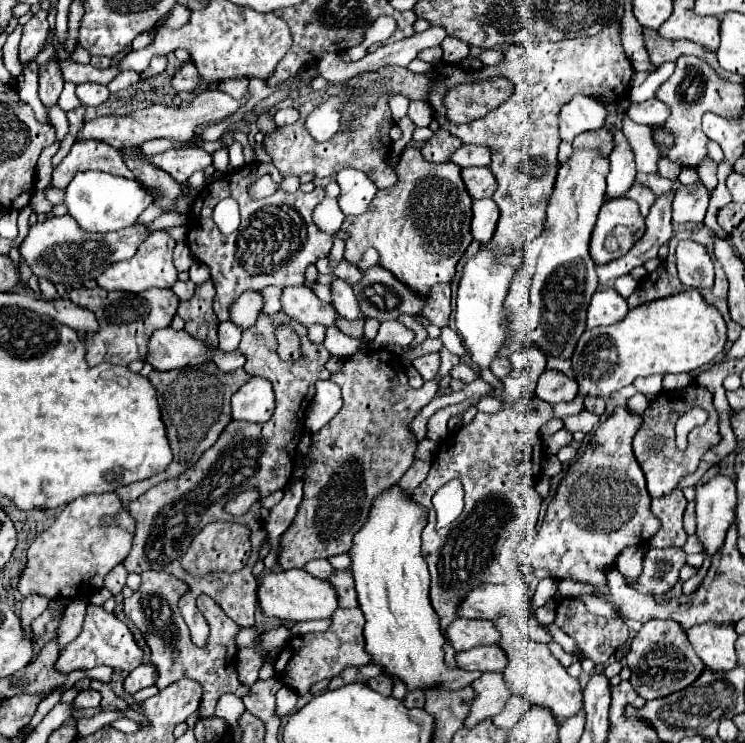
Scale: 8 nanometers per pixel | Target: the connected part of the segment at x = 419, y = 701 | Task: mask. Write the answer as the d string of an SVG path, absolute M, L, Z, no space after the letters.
M413 689L413 691L407 691L407 695L405 695L405 707L423 707L423 703L425 703L425 697L423 697L423 691L421 689Z

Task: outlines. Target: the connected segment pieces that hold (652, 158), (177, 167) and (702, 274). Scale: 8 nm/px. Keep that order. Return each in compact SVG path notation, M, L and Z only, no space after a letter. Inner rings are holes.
M623 113L623 123L621 123L621 131L627 137L633 155L635 155L635 165L639 173L647 173L647 175L657 175L657 161L659 161L659 151L653 145L651 139L651 129L645 125L639 125L627 117L627 113Z
M169 149L159 155L143 155L159 169L167 171L177 183L185 181L191 173L203 171L211 165L211 155L207 151L199 149Z
M679 241L677 271L681 283L695 289L709 289L713 285L713 263L703 245L695 241Z

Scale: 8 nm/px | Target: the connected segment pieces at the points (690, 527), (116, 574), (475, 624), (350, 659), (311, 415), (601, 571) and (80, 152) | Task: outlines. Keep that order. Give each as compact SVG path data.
M688 502L685 517L683 517L683 521L685 521L685 529L687 529L687 533L691 535L691 533L695 533L696 531L696 520L695 520L695 502Z
M117 565L117 567L105 577L105 589L109 589L113 595L121 593L121 589L125 587L127 575L129 575L129 573L123 569L123 565Z
M455 619L447 627L449 643L455 651L465 651L477 645L493 645L499 643L499 631L493 621L481 619Z
M359 607L355 609L337 609L333 615L333 621L327 631L323 633L303 633L287 641L283 651L279 653L275 661L275 677L287 685L293 687L299 695L305 695L309 687L323 679L333 679L339 675L345 665L367 665L371 663L371 655L365 651L365 639L363 639L363 625L365 617Z
M319 379L315 383L315 389L317 393L313 397L313 403L307 407L307 433L317 433L341 409L341 389L331 379Z
M625 405L617 407L613 415L597 427L583 455L569 465L555 499L549 503L543 525L533 539L529 551L533 569L549 571L555 581L571 579L605 591L609 589L607 571L619 553L627 547L645 545L661 529L661 521L657 521L649 509L651 497L631 449L631 439L639 425L639 415L631 415Z
M89 139L75 143L69 155L55 167L53 187L65 189L75 173L87 169L107 171L121 177L133 177L133 173L125 167L125 163L121 163L121 153L115 147L97 139Z

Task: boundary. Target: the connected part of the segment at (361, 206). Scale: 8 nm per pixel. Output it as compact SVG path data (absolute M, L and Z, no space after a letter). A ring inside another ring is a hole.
M347 169L345 173L351 175L351 179L349 179L349 185L345 185L345 187L341 185L341 193L339 193L337 201L339 201L341 211L347 217L359 217L369 209L375 193L377 193L377 187L367 179L367 175L363 171Z

